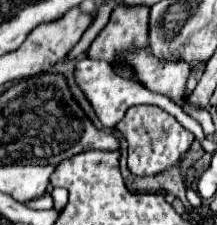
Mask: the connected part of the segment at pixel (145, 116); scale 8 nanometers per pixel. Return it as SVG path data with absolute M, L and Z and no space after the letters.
M132 106L116 128L128 140L128 168L136 176L154 176L180 162L182 154L194 142L194 134L178 124L178 120L158 106Z

